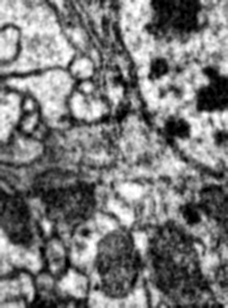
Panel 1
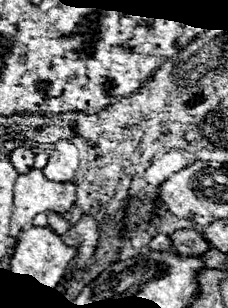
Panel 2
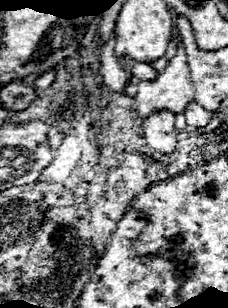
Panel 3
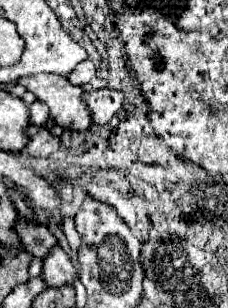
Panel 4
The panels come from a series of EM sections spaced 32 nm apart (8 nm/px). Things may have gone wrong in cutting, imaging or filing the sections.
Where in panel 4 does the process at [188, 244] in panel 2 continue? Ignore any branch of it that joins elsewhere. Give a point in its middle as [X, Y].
[37, 239]

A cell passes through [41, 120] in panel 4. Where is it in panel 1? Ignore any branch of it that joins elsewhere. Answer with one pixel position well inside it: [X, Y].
[31, 121]

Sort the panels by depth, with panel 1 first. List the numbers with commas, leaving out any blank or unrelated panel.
1, 2, 3, 4

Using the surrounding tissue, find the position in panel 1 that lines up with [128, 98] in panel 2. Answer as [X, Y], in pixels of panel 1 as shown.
[172, 151]

